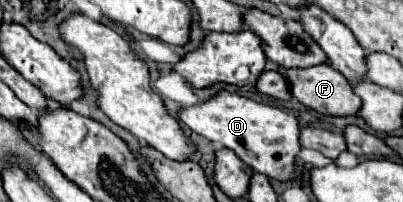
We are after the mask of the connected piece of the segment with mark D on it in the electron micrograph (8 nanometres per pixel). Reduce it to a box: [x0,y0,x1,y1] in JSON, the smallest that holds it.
[178,89,300,181]

